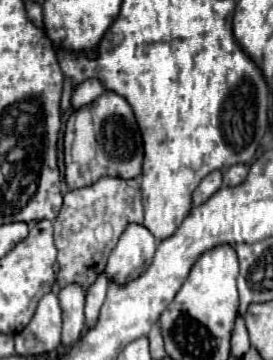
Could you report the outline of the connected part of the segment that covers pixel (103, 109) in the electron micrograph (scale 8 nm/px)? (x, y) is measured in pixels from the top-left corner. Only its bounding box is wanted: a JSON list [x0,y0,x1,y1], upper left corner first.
[65,91,143,189]

